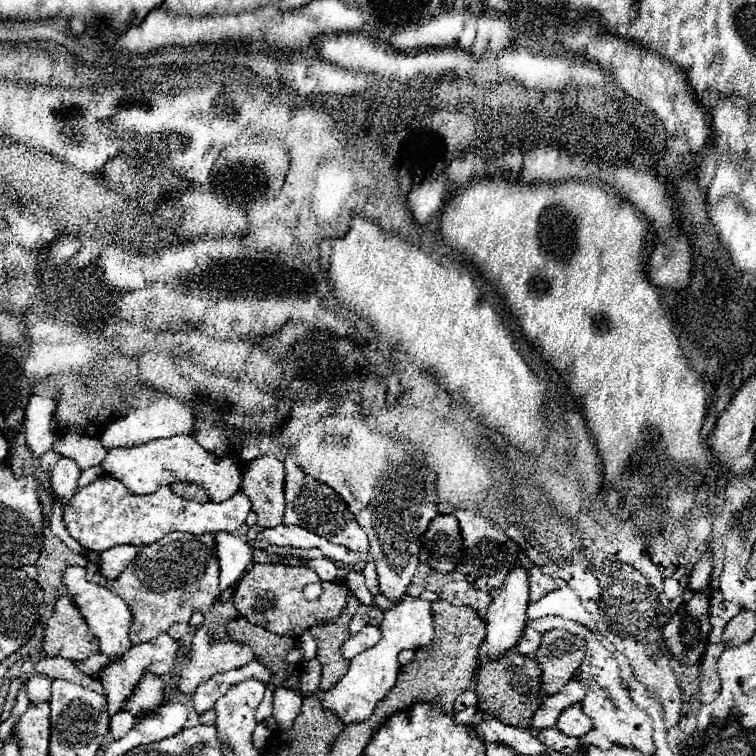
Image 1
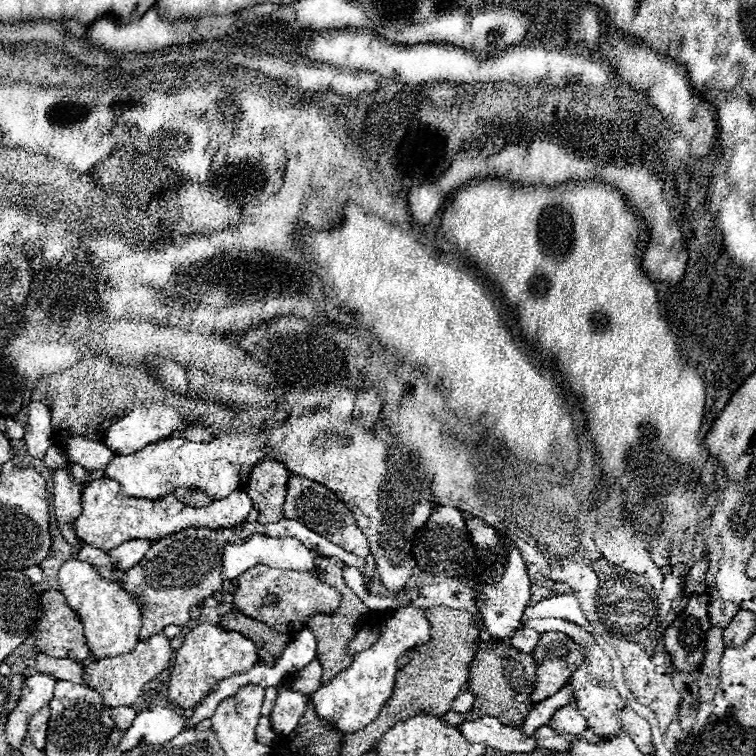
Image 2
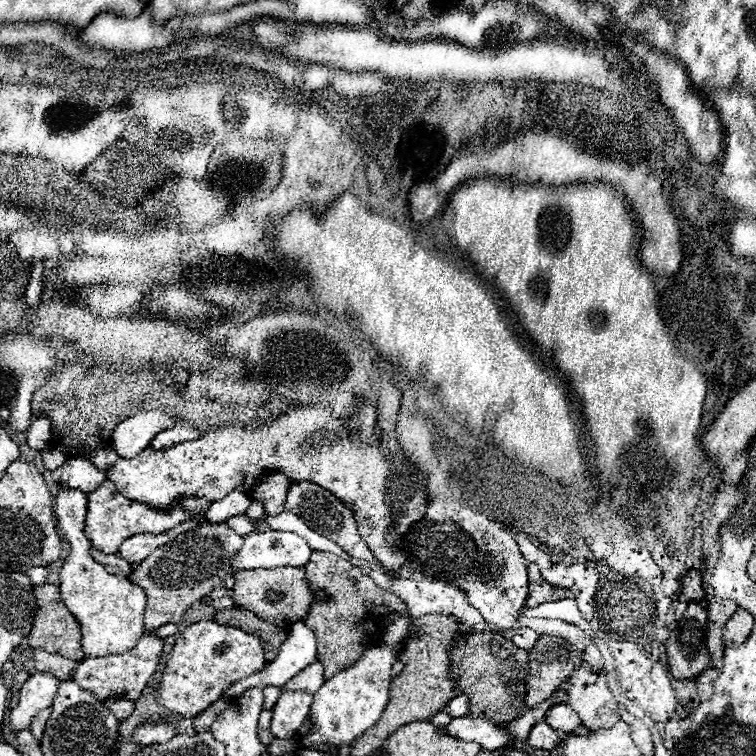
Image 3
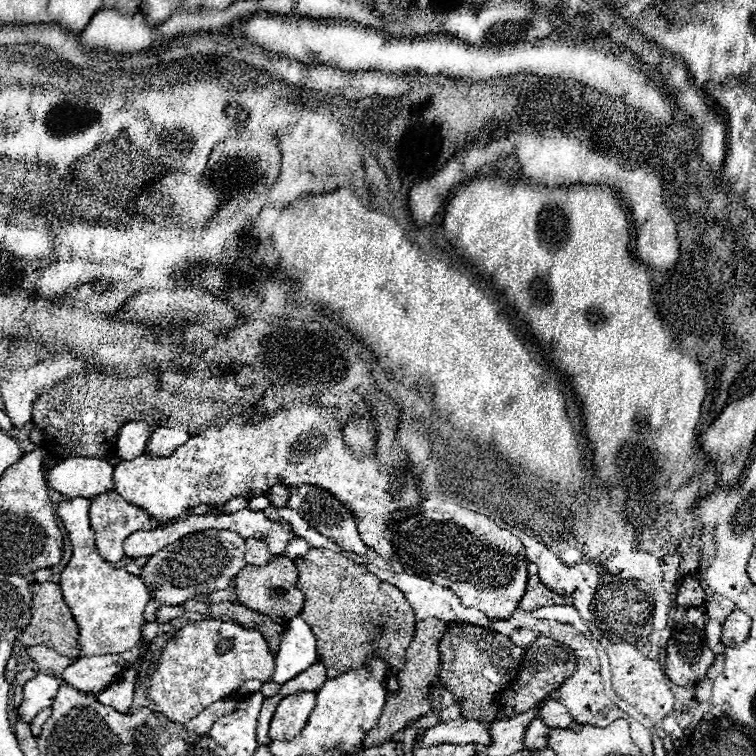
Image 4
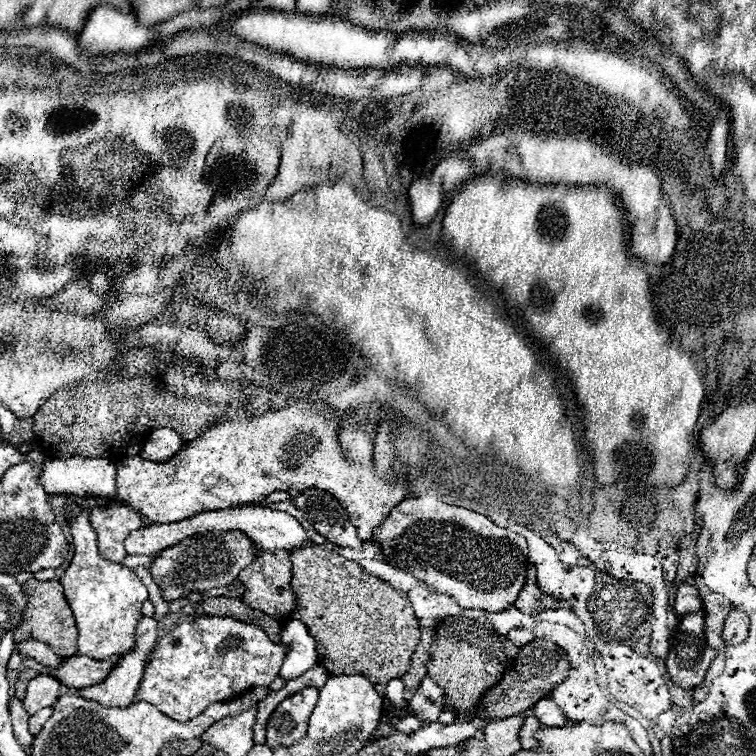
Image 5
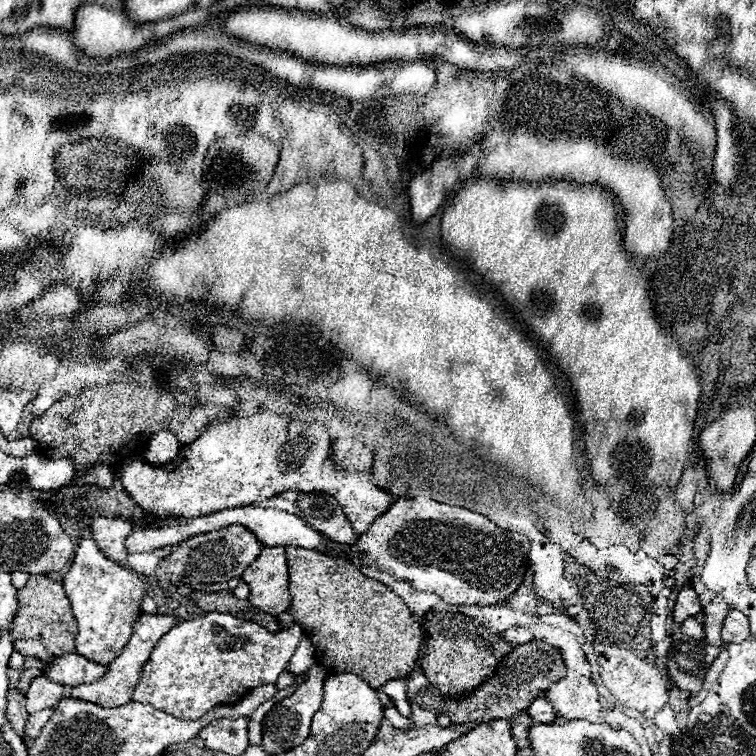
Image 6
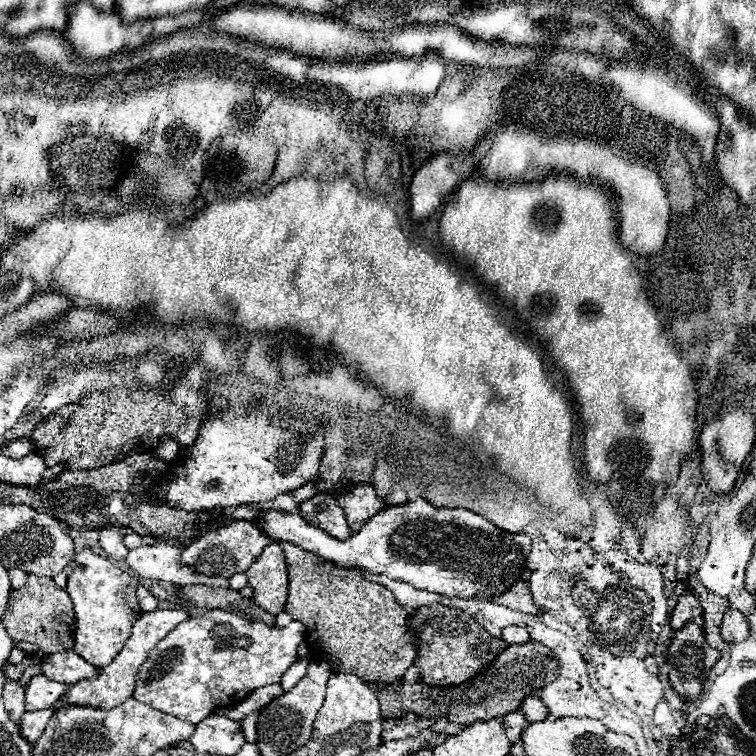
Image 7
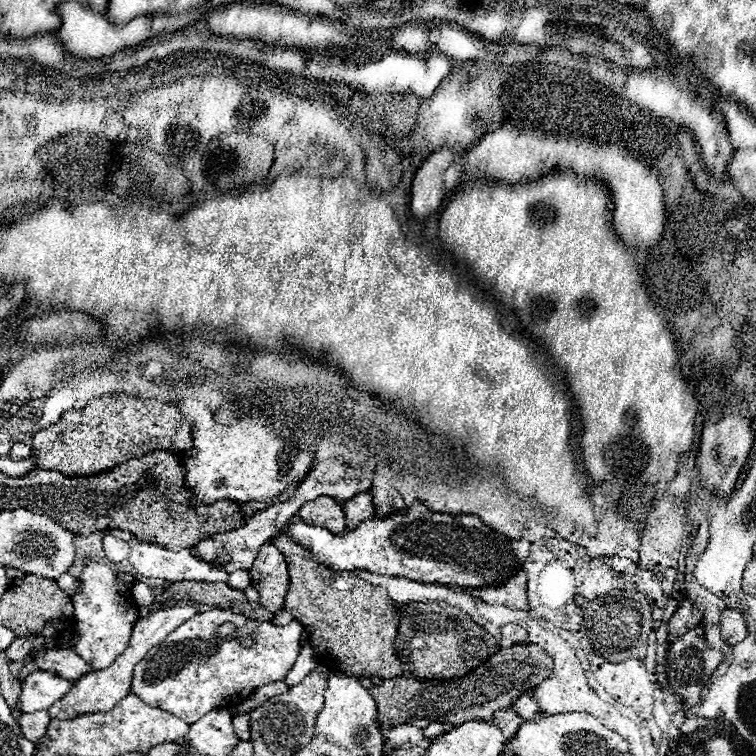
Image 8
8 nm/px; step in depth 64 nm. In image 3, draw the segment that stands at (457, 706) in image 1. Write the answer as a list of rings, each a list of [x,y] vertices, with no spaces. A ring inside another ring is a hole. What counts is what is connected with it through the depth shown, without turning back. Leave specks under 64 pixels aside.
[[[460,694],[460,696],[456,696],[456,698],[452,698],[450,700],[450,704],[446,706],[446,712],[452,716],[452,714],[456,714],[456,716],[466,716],[468,714],[468,696],[466,694]]]

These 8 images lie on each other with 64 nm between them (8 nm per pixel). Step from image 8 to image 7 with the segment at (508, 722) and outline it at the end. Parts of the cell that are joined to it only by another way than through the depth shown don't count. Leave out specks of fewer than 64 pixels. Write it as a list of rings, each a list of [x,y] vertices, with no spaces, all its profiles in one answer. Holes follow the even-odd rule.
[[[516,710],[516,712],[512,712],[512,714],[506,714],[506,716],[502,718],[502,724],[504,724],[504,728],[506,728],[506,736],[508,736],[514,744],[522,744],[522,734],[524,734],[524,728],[526,728],[526,724],[528,724],[526,716],[524,716],[520,710]]]

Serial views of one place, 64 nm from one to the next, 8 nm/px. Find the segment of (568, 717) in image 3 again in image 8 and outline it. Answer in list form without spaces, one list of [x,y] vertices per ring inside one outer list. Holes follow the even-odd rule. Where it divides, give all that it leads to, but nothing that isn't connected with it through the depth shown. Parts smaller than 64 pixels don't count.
[[[522,694],[516,702],[514,702],[514,710],[524,718],[524,720],[538,720],[538,716],[542,716],[542,710],[538,708],[536,700],[528,694]]]

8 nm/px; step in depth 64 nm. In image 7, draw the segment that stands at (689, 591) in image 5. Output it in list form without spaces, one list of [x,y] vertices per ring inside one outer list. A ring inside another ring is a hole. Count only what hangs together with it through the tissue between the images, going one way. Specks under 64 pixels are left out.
[[[686,592],[686,594],[680,596],[680,600],[678,600],[678,604],[676,604],[674,612],[672,612],[670,626],[674,630],[680,630],[688,620],[694,620],[698,616],[702,616],[702,606],[698,604],[698,598],[694,594]]]

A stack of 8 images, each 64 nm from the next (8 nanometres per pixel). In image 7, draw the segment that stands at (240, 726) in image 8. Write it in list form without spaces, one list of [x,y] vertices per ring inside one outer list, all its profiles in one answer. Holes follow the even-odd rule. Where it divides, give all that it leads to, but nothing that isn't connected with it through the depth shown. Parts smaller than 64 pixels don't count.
[[[260,710],[258,712],[252,712],[252,714],[248,714],[246,718],[242,718],[242,730],[244,730],[244,738],[246,738],[246,742],[252,742],[252,744],[256,744],[256,722],[258,722],[258,714],[260,714]]]

